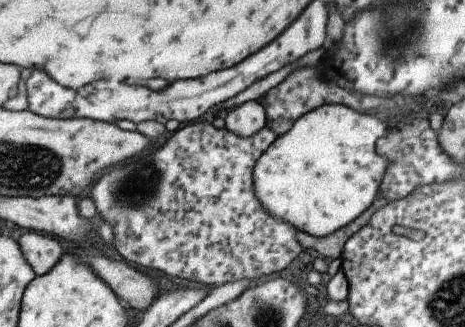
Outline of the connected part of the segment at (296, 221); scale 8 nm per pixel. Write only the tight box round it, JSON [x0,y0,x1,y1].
[252,103,390,237]

